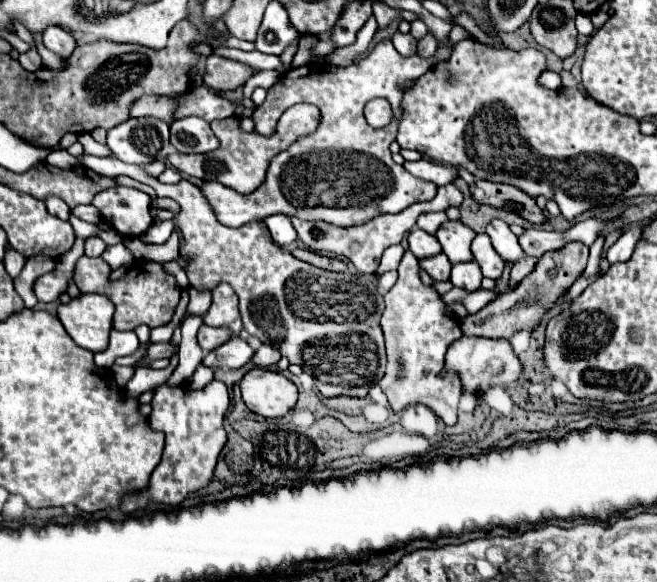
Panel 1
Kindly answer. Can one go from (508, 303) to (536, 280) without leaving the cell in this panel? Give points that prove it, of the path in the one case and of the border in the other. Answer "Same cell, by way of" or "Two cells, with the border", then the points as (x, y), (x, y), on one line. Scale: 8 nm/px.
Same cell, by way of (522, 292)

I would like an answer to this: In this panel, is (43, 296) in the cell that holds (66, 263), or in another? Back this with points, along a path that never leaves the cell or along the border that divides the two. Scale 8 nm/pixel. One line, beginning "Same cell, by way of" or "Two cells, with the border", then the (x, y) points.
Same cell, by way of (46, 295)

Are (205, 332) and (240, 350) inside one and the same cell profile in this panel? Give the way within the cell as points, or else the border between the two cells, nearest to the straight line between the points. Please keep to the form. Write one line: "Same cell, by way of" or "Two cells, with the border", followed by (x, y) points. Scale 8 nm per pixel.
Two cells, with the border (205, 353), (211, 352), (212, 350), (218, 348), (218, 346), (225, 344), (231, 337), (235, 335)

